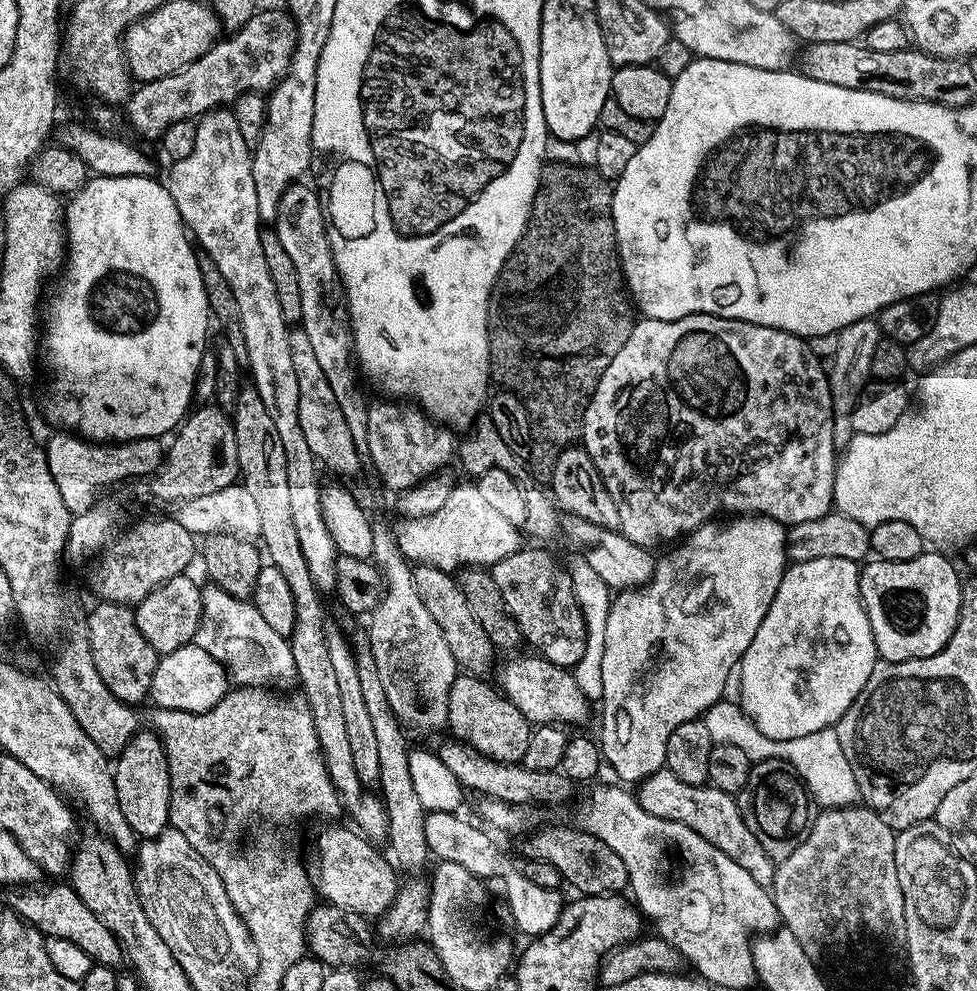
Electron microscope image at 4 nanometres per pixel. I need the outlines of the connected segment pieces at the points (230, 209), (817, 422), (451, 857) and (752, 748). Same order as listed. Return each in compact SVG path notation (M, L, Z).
M217 107L203 113L195 121L195 126L194 150L190 150L186 158L171 161L172 169L168 172L166 187L170 198L174 198L174 206L178 206L180 221L185 229L191 233L195 243L204 253L212 259L214 266L222 270L222 278L226 278L226 282L230 282L230 290L234 290L234 299L238 302L238 318L242 322L242 338L246 338L246 354L249 355L249 364L246 368L249 373L252 372L251 383L258 390L262 402L266 402L266 410L270 418L274 418L274 427L277 428L278 438L282 441L282 451L286 453L290 514L294 518L294 530L298 532L298 546L302 548L302 558L306 560L310 578L325 583L332 590L336 586L338 553L334 538L330 538L330 530L326 530L320 505L322 486L316 482L318 461L314 458L314 454L310 454L310 446L302 434L302 426L298 423L298 378L294 375L294 365L290 359L288 342L290 325L286 322L286 318L282 318L278 293L274 290L270 270L266 270L266 254L262 254L260 241L262 221L258 214L258 194L254 194L252 152L242 138L242 134L238 134L238 122L234 122L234 114L227 107Z
M690 314L686 318L678 318L677 320L637 319L633 323L630 338L626 338L626 346L622 346L622 350L618 350L618 354L614 354L614 362L610 362L610 366L606 366L606 374L602 374L602 378L592 395L592 401L588 403L588 409L584 412L584 423L582 425L582 447L590 454L594 466L606 486L606 490L610 490L610 498L614 498L614 506L618 506L619 531L623 532L626 538L630 538L630 542L652 550L655 549L655 544L669 543L668 545L671 545L673 542L691 535L692 532L701 528L703 524L720 518L723 512L732 512L728 514L735 514L736 516L768 517L785 526L791 526L798 522L814 522L814 518L827 516L834 508L832 499L834 498L834 478L836 477L836 465L838 463L838 450L836 454L838 441L836 438L836 417L832 414L828 373L825 365L822 366L820 364L823 364L821 357L816 356L810 350L807 339L795 336L789 332L783 332L777 328L771 328L770 326L751 324L745 320L727 320L721 316L711 316L710 314Z
M448 811L427 813L424 817L423 828L428 849L439 861L457 862L458 865L462 865L466 870L470 870L472 874L483 880L500 878L503 883L504 892L509 900L508 908L512 920L518 926L519 930L526 934L525 937L535 938L545 933L546 930L553 928L566 903L565 897L562 898L561 896L562 892L559 889L537 886L526 878L517 864L515 866L509 856L502 850L501 846L490 836L492 834L489 831L486 831L483 827L480 827L480 829L466 822L459 813Z
M721 699L715 706L708 709L704 715L707 730L715 744L743 747L744 753L756 763L766 760L784 760L794 766L796 772L803 778L811 799L822 808L851 807L858 799L857 779L846 759L841 742L838 741L836 730L823 728L812 731L805 737L792 739L767 738L750 722L750 718L740 708L737 701Z

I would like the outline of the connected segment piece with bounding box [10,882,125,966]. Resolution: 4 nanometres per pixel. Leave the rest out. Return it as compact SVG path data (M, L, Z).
M52 882L49 888L36 888L40 886L24 886L13 900L10 900L11 907L15 908L18 915L27 924L33 924L46 938L54 940L65 940L74 942L86 950L86 954L97 964L107 964L109 966L119 965L119 960L125 959L123 948L116 941L116 935L108 929L106 922L94 914L78 898L78 894L72 889L71 883Z

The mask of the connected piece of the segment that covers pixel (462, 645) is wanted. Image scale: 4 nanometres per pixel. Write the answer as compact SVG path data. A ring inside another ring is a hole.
M428 564L413 567L412 577L418 590L418 598L422 598L434 622L438 622L442 635L446 638L446 646L450 646L450 654L454 654L457 665L469 676L487 677L487 672L492 668L492 659L498 656L498 652L493 648L486 630L482 630L478 618L474 618L457 577L451 572L442 571L441 568L431 568Z

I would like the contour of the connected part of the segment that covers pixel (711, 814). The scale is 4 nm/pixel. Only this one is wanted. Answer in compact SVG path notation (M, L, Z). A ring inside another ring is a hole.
M668 767L659 768L654 774L650 774L645 780L639 781L638 787L634 792L637 802L650 814L654 814L663 820L673 820L706 838L722 854L730 854L742 870L746 870L754 878L754 882L765 886L771 885L774 874L776 873L776 864L768 857L766 850L762 850L762 842L750 834L750 826L740 813L740 806L737 797L731 792L723 792L713 788L708 784L691 784L682 782L668 769Z

